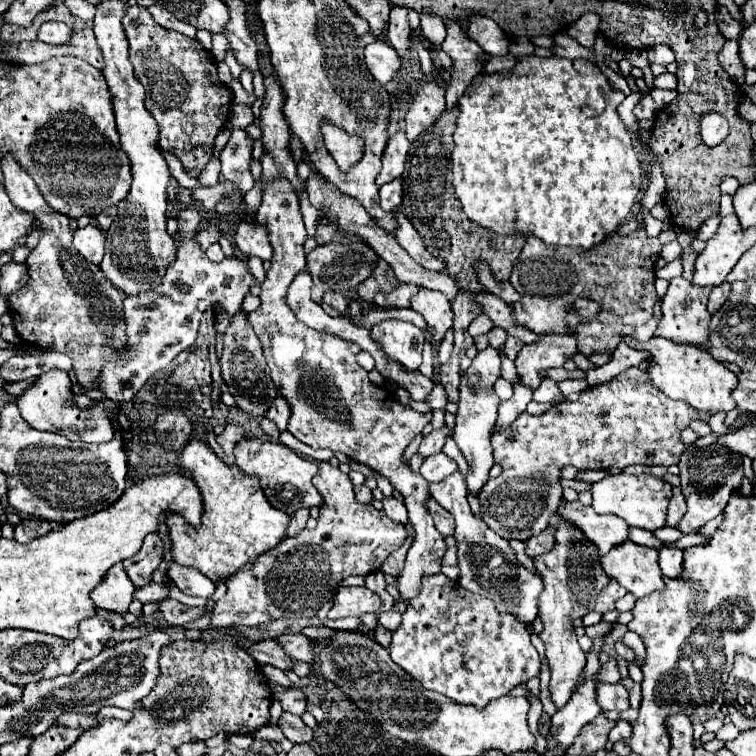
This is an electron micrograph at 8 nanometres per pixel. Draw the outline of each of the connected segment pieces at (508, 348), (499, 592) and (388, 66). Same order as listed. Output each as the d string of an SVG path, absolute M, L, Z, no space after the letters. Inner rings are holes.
M508 336L506 344L504 344L504 352L506 352L506 356L508 356L510 360L516 360L516 356L518 356L518 352L520 352L522 346L524 346L524 344L522 344L520 340L516 340L514 336Z
M456 470L452 476L446 476L438 484L430 484L432 498L446 508L456 518L456 540L458 540L458 568L460 578L458 584L462 588L468 588L470 592L482 594L484 598L490 598L500 612L516 614L522 622L530 622L530 618L536 618L538 608L534 602L538 602L538 596L542 592L542 580L528 570L524 570L514 558L512 548L504 538L500 538L496 532L492 532L480 518L476 518L468 506L468 492L464 484L464 476L460 470Z
M376 40L374 44L368 44L368 48L364 50L364 62L368 72L380 82L380 84L388 84L396 72L402 68L402 60L396 54L396 50L382 40Z

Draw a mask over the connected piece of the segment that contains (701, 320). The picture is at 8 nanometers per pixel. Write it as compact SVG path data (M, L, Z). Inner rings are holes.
M686 278L670 280L670 288L666 292L661 304L662 320L658 322L654 336L672 340L676 344L692 344L698 348L708 350L708 320L710 312L706 310L706 302L710 296L710 286L696 286Z

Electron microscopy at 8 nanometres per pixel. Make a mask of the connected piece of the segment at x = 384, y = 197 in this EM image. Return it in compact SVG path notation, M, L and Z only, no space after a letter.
M392 180L380 188L380 208L390 212L402 202L402 180Z

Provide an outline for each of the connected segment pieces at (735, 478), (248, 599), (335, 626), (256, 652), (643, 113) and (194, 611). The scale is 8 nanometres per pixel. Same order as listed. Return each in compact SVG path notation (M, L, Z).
M712 444L706 448L690 446L682 452L678 468L680 468L682 492L688 504L688 512L680 520L678 530L682 534L690 534L690 532L696 532L700 526L704 526L708 520L716 518L726 508L732 490L740 486L740 480L744 476L742 456L738 452L732 452L730 448L724 448L722 444Z
M322 462L320 464L320 472L318 472L318 476L314 478L314 484L316 484L316 488L318 488L318 492L322 494L322 498L324 498L324 506L320 508L320 518L318 518L318 526L314 528L314 530L302 530L298 536L294 536L294 538L284 538L276 548L272 548L270 552L266 552L266 554L262 554L252 566L244 566L238 574L234 574L234 576L230 576L228 580L226 580L226 594L220 598L220 600L216 600L216 604L214 604L214 608L212 608L212 620L210 620L210 628L234 628L234 626L260 626L260 624L266 624L266 622L272 622L272 620L278 620L278 618L312 618L312 616L316 616L316 612L332 598L332 594L334 594L334 588L342 582L342 580L346 580L348 576L354 576L354 574L360 574L360 576L368 576L368 574L372 574L372 572L376 572L376 570L380 570L380 566L382 566L382 562L394 552L394 550L398 550L402 544L404 544L404 540L406 540L406 528L402 526L402 524L398 524L398 522L394 522L394 520L390 520L382 510L376 510L372 504L360 504L360 502L356 502L356 498L354 498L354 488L352 488L352 482L350 482L350 478L346 476L346 474L342 474L338 468L332 468L328 462Z
M347 617L336 620L326 619L322 622L322 625L332 630L356 630L360 620L358 617Z
M264 640L258 644L252 644L248 654L258 662L258 664L272 664L284 672L292 670L292 662L294 658L290 658L284 650L282 644L278 640Z
M650 94L642 96L642 100L636 104L634 108L634 116L638 120L644 120L644 118L656 118L656 112L658 112L658 106L654 104L654 100L650 98Z
M172 598L158 602L158 610L162 612L168 626L182 626L186 622L192 622L192 620L208 614L206 608L188 608L188 606L184 606L184 604L180 604L178 600L172 600Z

